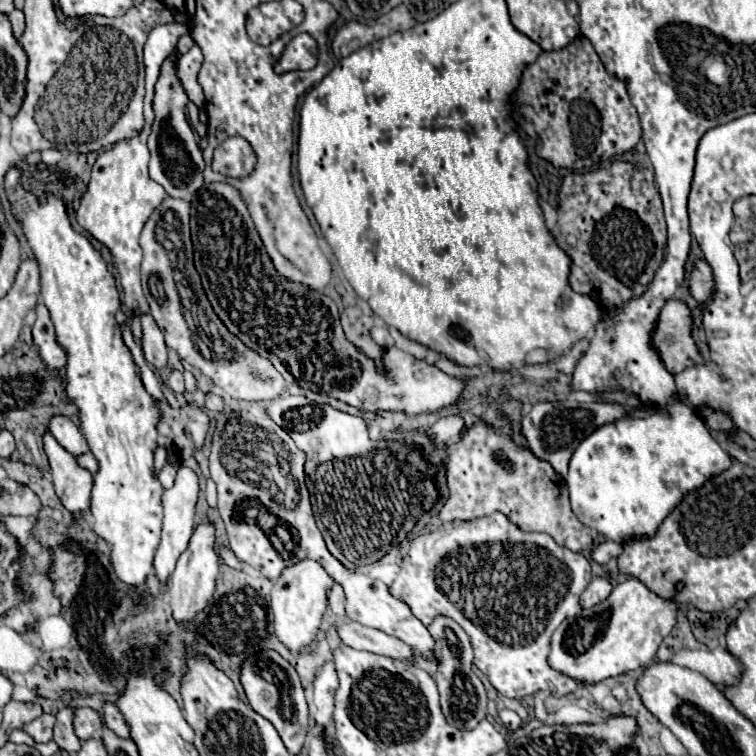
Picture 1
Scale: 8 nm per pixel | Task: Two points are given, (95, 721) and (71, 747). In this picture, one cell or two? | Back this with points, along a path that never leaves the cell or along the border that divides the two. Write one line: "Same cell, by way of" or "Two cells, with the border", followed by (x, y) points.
Two cells, with the border (74, 708), (73, 730), (81, 742)

